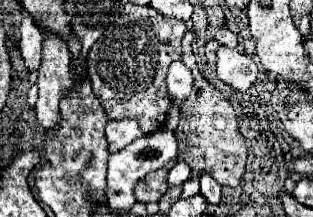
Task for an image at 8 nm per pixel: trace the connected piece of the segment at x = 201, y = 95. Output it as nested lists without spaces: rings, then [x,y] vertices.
[[[187,30],[182,38],[181,61],[192,71],[194,76],[193,92],[181,108],[181,118],[175,134],[179,134],[179,154],[177,162],[187,162],[195,174],[211,174],[221,186],[241,186],[245,174],[247,146],[237,126],[237,116],[233,106],[223,98],[223,94],[211,86],[198,70],[195,54],[192,50],[192,30]]]

